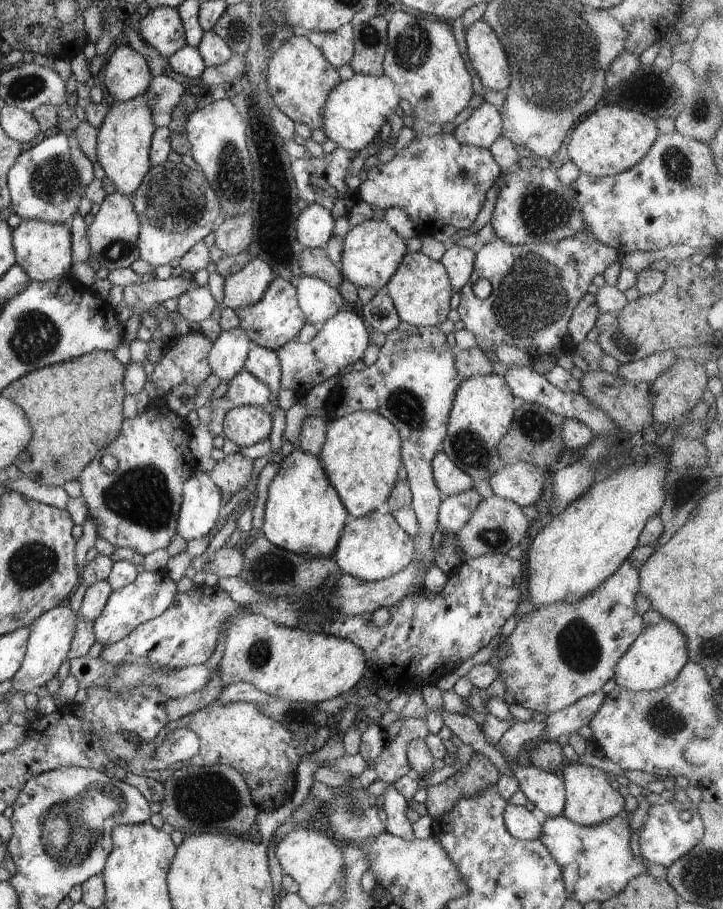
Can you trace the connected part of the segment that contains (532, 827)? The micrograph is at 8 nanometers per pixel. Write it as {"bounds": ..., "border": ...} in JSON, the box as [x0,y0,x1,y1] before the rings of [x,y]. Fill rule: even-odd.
{"bounds":[503,804,541,841],"border":[[[508,804],[503,817],[508,832],[517,839],[531,841],[541,835],[540,822],[525,806]]]}

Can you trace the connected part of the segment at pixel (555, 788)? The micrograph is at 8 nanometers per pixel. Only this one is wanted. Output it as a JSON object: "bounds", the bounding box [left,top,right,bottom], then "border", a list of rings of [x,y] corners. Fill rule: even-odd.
{"bounds":[513,765,565,818],"border":[[[517,765],[513,771],[519,782],[519,790],[547,818],[563,814],[565,807],[565,786],[558,773],[545,771],[532,765]]]}

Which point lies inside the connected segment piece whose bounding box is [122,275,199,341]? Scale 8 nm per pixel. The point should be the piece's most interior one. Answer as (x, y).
(140, 296)

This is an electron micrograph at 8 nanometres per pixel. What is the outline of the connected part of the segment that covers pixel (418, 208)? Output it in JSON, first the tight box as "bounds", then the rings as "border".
{"bounds":[357,133,501,232],"border":[[[438,133],[429,137],[415,134],[410,144],[397,150],[392,160],[380,162],[367,169],[367,178],[360,183],[357,199],[368,202],[370,206],[378,206],[382,210],[390,207],[404,209],[417,227],[426,225],[426,228],[432,228],[437,232],[443,226],[454,226],[459,231],[472,226],[482,210],[486,192],[494,184],[500,171],[501,166],[494,160],[489,148],[460,144],[453,134]]]}

